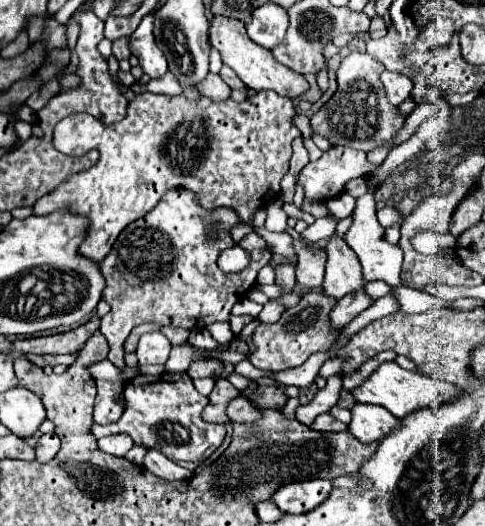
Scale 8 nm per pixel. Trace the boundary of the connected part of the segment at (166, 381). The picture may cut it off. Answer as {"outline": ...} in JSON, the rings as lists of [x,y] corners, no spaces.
{"outline":[[[187,372],[161,374],[161,376],[139,374],[127,382],[125,398],[127,398],[127,408],[123,412],[123,418],[119,418],[119,422],[111,422],[107,426],[99,424],[91,426],[95,438],[127,432],[135,440],[135,444],[145,446],[147,450],[159,450],[177,466],[189,470],[195,470],[205,458],[205,452],[209,448],[211,452],[217,450],[225,438],[223,424],[209,424],[201,418],[201,412],[209,404],[209,398],[195,390],[193,380]]]}

